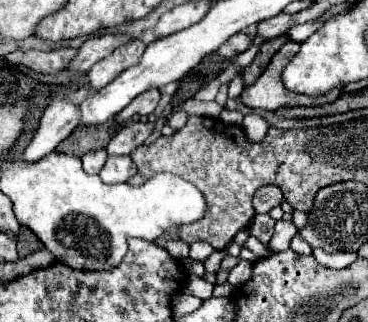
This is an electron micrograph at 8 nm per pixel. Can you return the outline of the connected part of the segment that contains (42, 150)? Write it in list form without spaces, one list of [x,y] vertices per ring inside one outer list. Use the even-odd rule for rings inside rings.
[[[55,97],[53,103],[45,109],[39,129],[35,131],[31,143],[27,145],[23,153],[25,163],[41,161],[47,153],[53,153],[55,147],[71,135],[71,131],[77,127],[79,121],[79,109],[77,105]]]

